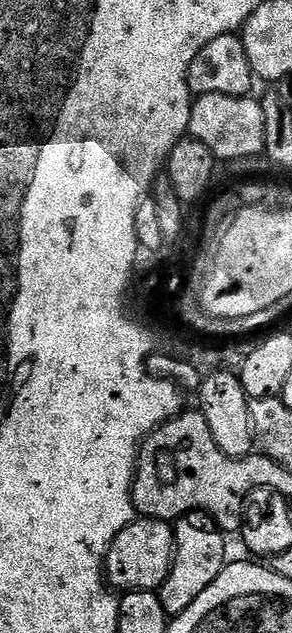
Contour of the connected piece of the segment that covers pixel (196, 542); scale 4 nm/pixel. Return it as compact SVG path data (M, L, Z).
M189 517L176 520L173 568L159 592L163 609L170 617L182 615L187 605L191 605L191 601L195 601L195 597L199 597L199 593L203 593L203 589L207 589L207 585L211 585L211 581L219 577L219 573L225 568L227 562L226 536L212 526L200 527L191 520L192 518Z

